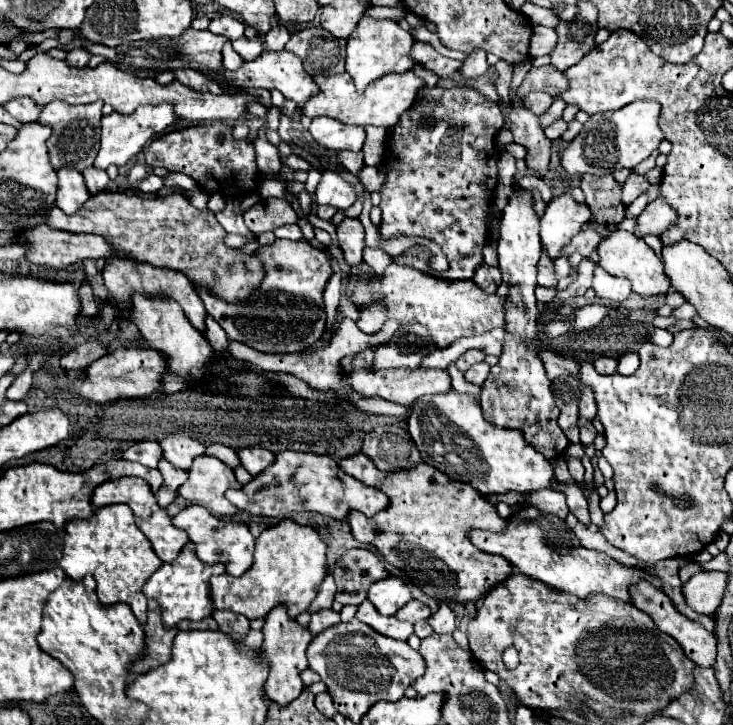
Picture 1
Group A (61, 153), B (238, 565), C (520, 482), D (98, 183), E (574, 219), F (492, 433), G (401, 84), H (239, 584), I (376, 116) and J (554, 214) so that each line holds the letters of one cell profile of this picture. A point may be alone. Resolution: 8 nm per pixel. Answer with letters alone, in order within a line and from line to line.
A
B
C F
D
E J
G I
H

